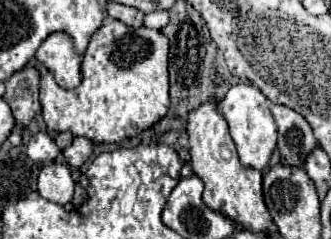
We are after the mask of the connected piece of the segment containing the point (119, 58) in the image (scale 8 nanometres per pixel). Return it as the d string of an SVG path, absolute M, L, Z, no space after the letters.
M106 19L104 25L92 35L88 51L82 59L82 83L74 89L60 87L48 69L42 69L40 103L42 117L50 133L72 131L72 135L88 137L94 143L116 143L126 137L138 135L142 129L152 127L170 109L168 99L168 39L148 27L126 27L116 19Z

